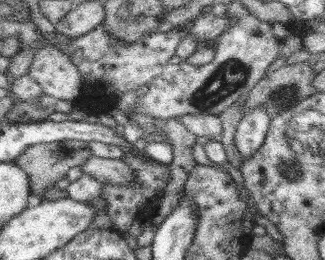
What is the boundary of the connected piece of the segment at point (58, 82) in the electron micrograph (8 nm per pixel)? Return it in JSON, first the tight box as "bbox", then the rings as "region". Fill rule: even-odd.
{"bbox":[27,43,84,103],"region":[[[52,43],[37,51],[27,74],[38,82],[46,95],[72,103],[84,85],[70,56],[60,52]]]}

